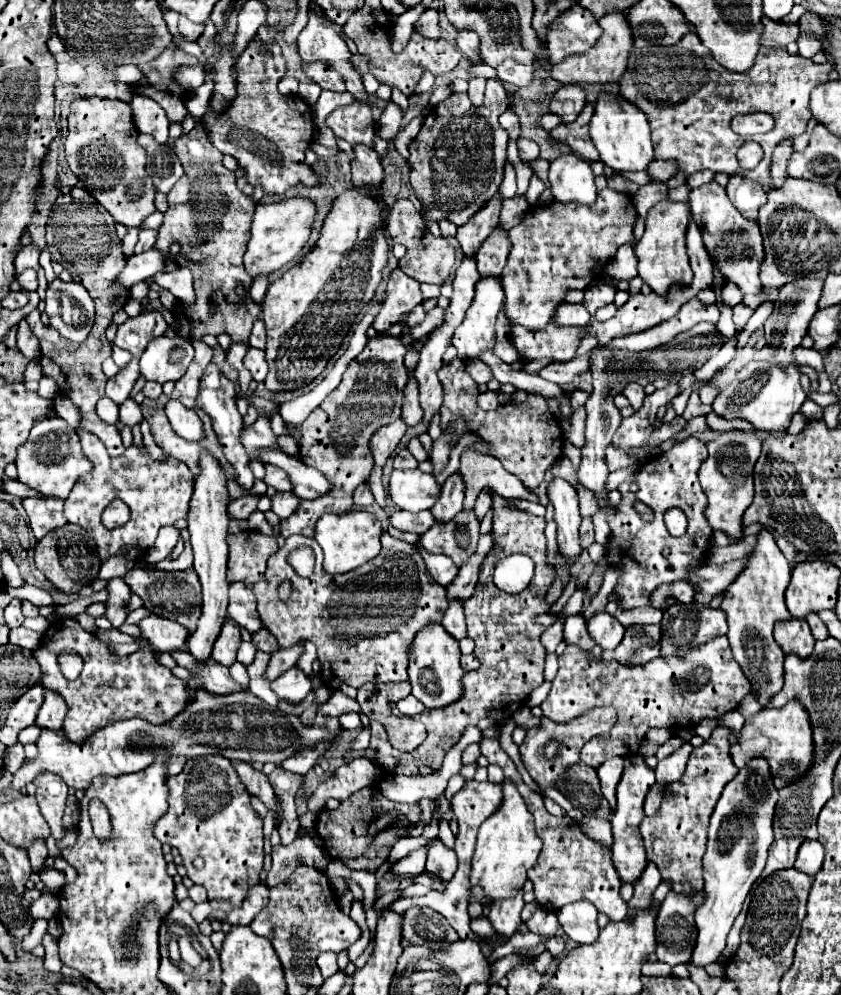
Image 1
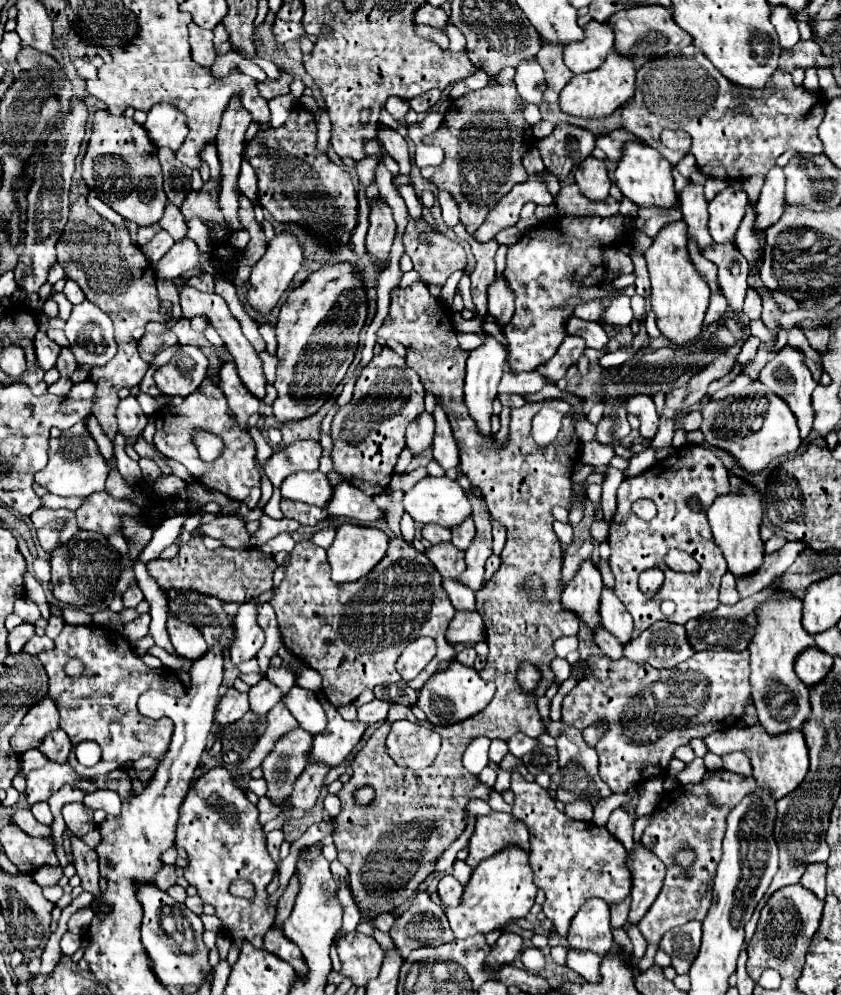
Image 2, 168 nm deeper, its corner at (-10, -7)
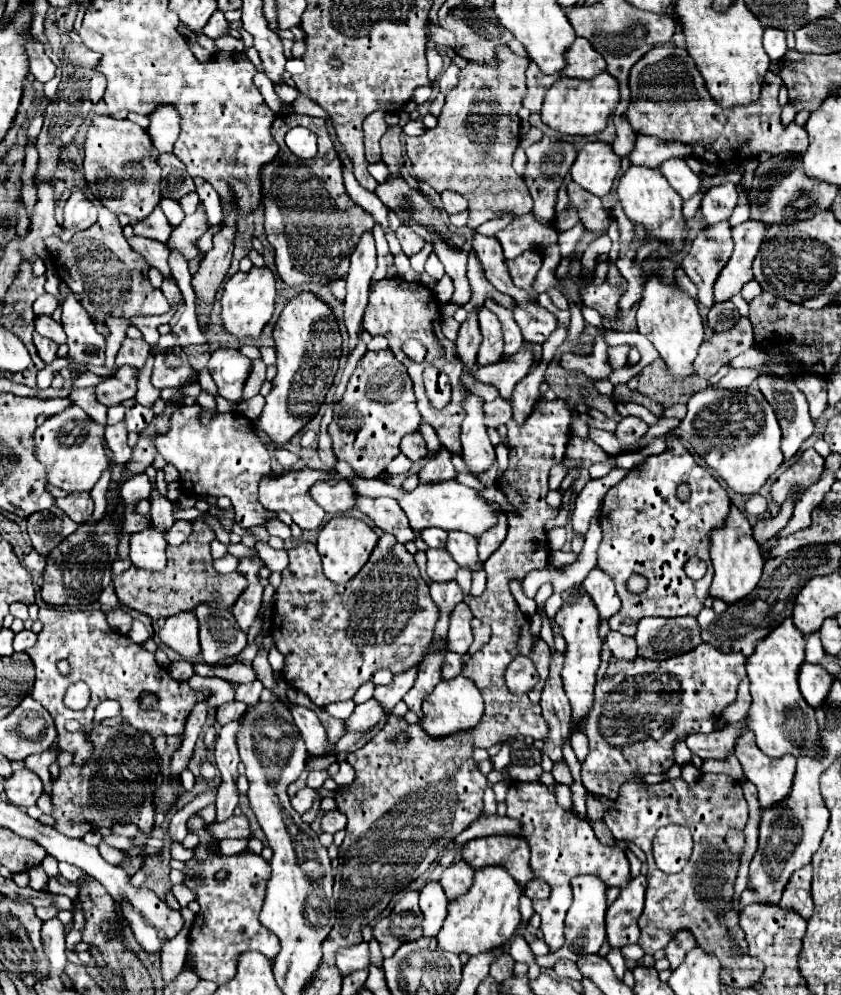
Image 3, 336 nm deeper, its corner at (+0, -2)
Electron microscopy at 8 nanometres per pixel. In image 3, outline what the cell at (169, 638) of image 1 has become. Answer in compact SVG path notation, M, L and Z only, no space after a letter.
M193 611L167 617L165 625L159 631L159 637L165 645L169 645L187 661L195 661L197 655L201 653L199 627L197 627L197 617L193 615Z

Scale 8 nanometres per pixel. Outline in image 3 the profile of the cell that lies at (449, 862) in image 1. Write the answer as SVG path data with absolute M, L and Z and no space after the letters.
M437 881L429 883L421 889L419 905L421 905L421 915L423 915L423 921L421 921L423 933L421 935L437 937L437 933L443 925L443 919L447 915L447 897Z

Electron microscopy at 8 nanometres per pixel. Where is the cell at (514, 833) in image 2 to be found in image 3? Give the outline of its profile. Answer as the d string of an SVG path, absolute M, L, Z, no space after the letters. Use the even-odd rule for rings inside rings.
M495 835L495 837L473 839L463 845L461 855L475 869L489 867L489 865L505 867L523 889L529 881L535 879L529 867L529 845L521 837ZM513 857L515 857L515 863L511 863Z

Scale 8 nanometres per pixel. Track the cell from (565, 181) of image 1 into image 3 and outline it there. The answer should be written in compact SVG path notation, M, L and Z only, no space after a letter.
M587 143L571 167L571 177L589 193L603 197L613 189L621 171L621 157L611 151L609 143Z

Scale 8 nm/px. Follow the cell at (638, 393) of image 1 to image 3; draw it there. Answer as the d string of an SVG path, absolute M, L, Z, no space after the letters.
M623 417L621 423L617 425L617 431L615 435L621 439L621 441L637 441L641 439L645 433L647 433L647 423L637 419L637 417Z

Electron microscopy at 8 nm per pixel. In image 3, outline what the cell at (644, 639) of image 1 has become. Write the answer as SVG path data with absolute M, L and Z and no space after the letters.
M645 617L639 623L635 641L639 645L639 657L669 659L673 655L693 651L693 647L703 639L695 617Z

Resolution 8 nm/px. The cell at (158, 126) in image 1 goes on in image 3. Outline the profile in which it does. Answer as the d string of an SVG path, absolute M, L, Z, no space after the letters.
M159 105L151 115L149 115L149 137L159 153L171 153L173 143L177 141L179 135L179 115L173 111L171 105Z

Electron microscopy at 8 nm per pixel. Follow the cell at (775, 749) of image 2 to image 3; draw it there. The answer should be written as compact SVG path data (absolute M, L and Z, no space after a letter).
M747 731L739 739L735 753L745 777L757 787L763 807L771 807L787 799L795 775L795 759L791 755L785 755L783 759L767 757L755 745L755 737L751 731Z

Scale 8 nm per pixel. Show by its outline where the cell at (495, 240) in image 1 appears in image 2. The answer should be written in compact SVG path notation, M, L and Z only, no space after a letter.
M503 274L495 276L495 282L487 288L487 294L489 294L487 300L489 314L495 316L499 324L507 324L513 316L513 296Z

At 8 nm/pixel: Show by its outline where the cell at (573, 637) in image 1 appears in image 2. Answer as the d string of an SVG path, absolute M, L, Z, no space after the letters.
M601 626L593 632L593 640L595 640L597 648L599 648L605 656L609 656L609 658L613 658L613 660L623 658L623 646L619 644L619 640L617 640L615 636L611 636L607 630L603 630Z

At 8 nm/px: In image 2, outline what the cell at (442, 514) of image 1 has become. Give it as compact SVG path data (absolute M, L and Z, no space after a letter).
M471 518L471 520L463 520L463 524L451 528L451 534L453 534L451 542L453 542L459 550L467 550L469 544L471 544L471 540L473 540L473 536L475 536L473 518Z

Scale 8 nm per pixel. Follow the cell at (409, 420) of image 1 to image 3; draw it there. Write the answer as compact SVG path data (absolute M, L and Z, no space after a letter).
M419 431L405 435L405 439L401 441L401 451L411 459L411 461L419 461L423 457L427 457L427 447L423 441L423 435Z

